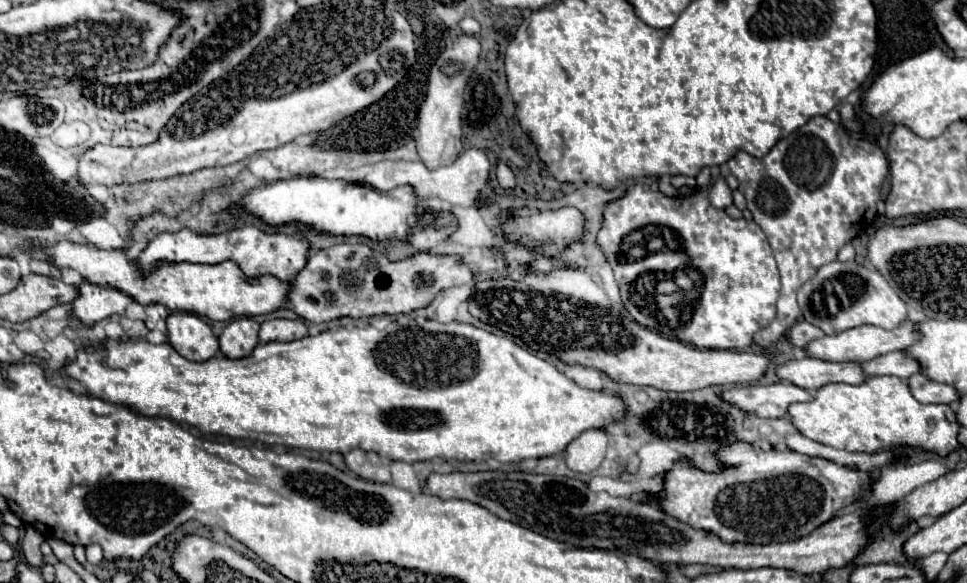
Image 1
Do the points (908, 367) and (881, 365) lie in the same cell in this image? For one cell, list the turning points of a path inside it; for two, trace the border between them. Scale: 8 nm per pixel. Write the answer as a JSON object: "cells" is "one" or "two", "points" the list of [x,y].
{"cells":"one","points":[[894,368]]}

